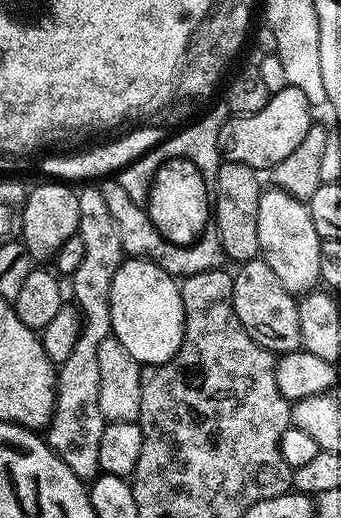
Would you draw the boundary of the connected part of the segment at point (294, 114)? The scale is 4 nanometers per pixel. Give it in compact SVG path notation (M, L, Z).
M286 86L280 92L270 96L268 104L260 108L260 112L249 114L243 118L231 116L220 128L218 150L223 159L236 164L248 164L259 172L270 172L280 160L291 154L300 140L304 140L308 128L312 124L312 107L308 96L300 92L300 88Z

